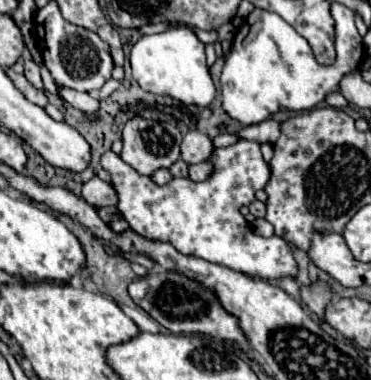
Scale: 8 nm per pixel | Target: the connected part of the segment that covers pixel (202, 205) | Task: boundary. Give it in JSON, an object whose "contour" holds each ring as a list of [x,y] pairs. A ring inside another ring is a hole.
{"contour":[[[238,141],[230,147],[216,148],[209,161],[214,170],[210,179],[194,183],[190,179],[172,179],[158,187],[150,177],[138,175],[126,165],[120,155],[106,151],[100,165],[110,173],[112,185],[118,193],[118,209],[130,227],[154,241],[172,243],[180,253],[194,255],[210,263],[226,265],[234,271],[242,271],[260,279],[296,277],[298,263],[290,245],[282,237],[260,237],[246,223],[240,213],[242,205],[252,203],[258,189],[264,189],[270,179],[270,165],[262,159],[260,145],[256,141]]]}

